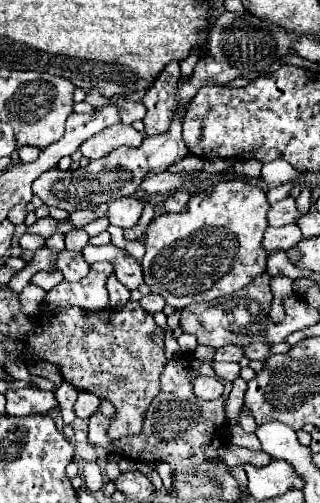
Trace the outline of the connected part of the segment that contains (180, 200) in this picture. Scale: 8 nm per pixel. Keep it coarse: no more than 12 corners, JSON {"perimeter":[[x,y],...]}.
{"perimeter":[[176,191],[164,201],[168,213],[182,211],[190,195]]}

